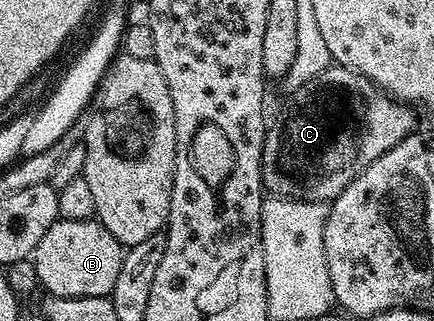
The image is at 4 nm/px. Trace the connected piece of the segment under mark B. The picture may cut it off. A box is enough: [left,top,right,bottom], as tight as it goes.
[31,219,123,297]

